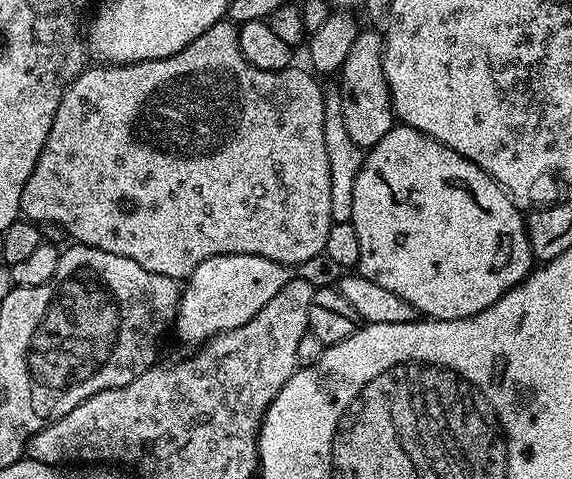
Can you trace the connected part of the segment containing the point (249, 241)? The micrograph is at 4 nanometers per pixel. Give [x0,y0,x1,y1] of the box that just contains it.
[19,18,333,282]

